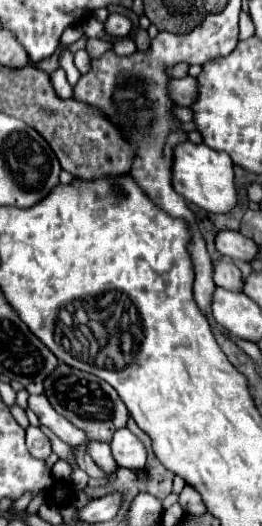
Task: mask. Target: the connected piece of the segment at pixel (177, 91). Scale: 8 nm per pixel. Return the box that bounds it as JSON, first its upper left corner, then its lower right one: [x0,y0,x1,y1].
[168,77,196,105]

